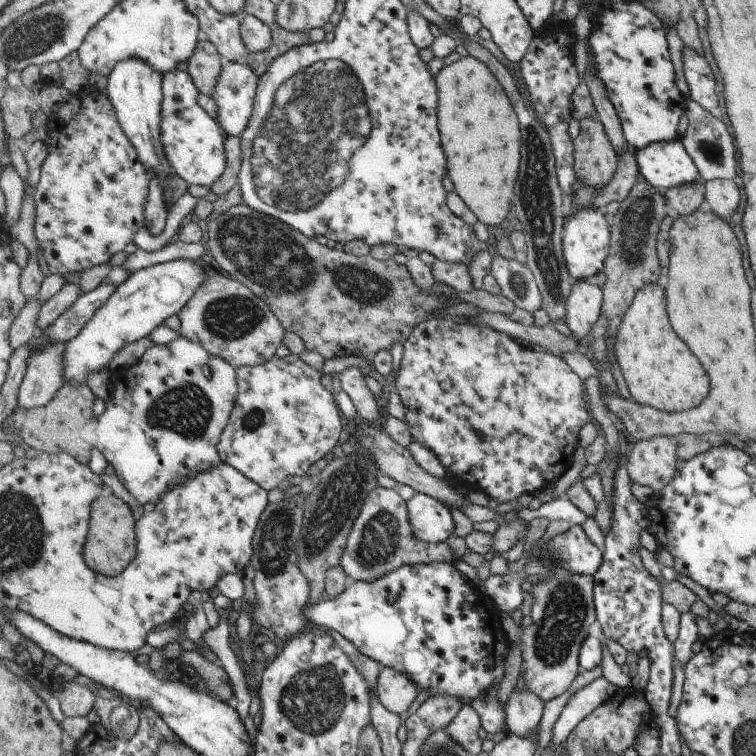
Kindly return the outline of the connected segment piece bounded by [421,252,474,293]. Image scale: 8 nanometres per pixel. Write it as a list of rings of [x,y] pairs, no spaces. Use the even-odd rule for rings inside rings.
[[[431,253],[421,254],[425,262],[431,262],[434,279],[441,284],[451,286],[457,292],[472,291],[474,280],[470,273],[470,267],[463,263],[450,263],[434,257]]]

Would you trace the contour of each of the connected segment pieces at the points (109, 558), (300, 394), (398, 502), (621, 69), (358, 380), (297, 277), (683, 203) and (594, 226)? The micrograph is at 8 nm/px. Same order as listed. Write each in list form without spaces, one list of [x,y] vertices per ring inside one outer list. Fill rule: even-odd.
[[[112,491],[101,495],[95,502],[90,520],[90,534],[86,542],[85,559],[91,570],[106,577],[119,577],[138,555],[137,518],[125,499]]]
[[[292,353],[283,358],[277,354],[269,362],[256,367],[239,367],[237,373],[237,402],[218,444],[222,461],[234,466],[269,492],[283,486],[291,476],[307,479],[309,468],[321,458],[325,459],[325,454],[339,444],[343,434],[339,406],[335,398],[331,400],[331,391],[321,382],[322,372]]]
[[[377,487],[364,500],[361,512],[353,525],[348,538],[341,566],[351,581],[373,582],[402,566],[429,564],[432,562],[454,562],[453,550],[449,544],[428,543],[415,538],[412,522],[408,513],[408,501],[401,498],[397,488]]]
[[[639,1],[605,2],[601,11],[591,17],[591,24],[588,42],[594,55],[594,69],[604,82],[607,98],[620,120],[629,147],[637,150],[652,142],[679,138],[677,120],[683,112],[685,99],[675,87],[660,18]]]
[[[356,366],[347,367],[341,374],[339,374],[340,386],[351,398],[356,407],[358,419],[370,424],[373,420],[380,419],[379,404],[365,376],[363,376],[361,368]]]
[[[243,202],[230,208],[227,212],[221,215],[212,216],[207,221],[207,247],[210,249],[214,259],[214,263],[222,270],[225,270],[229,274],[230,278],[235,278],[241,284],[245,284],[247,288],[251,288],[259,298],[265,300],[271,308],[271,312],[279,318],[281,326],[285,328],[285,331],[292,332],[299,335],[305,343],[307,351],[318,352],[323,358],[335,358],[342,357],[348,354],[362,354],[364,357],[368,356],[372,358],[379,352],[379,350],[389,350],[393,346],[393,342],[400,340],[404,343],[413,332],[416,326],[419,326],[425,321],[427,316],[437,310],[437,308],[446,308],[446,300],[442,296],[437,296],[433,293],[425,293],[420,289],[413,280],[410,270],[407,265],[397,264],[394,259],[382,261],[376,259],[373,255],[369,254],[366,257],[358,257],[357,255],[349,254],[346,250],[336,250],[335,246],[323,245],[323,242],[317,242],[315,239],[309,238],[304,235],[300,230],[295,227],[289,226],[282,220],[273,218],[272,216],[266,215],[265,213],[258,213],[258,210],[252,209],[247,203]]]
[[[697,175],[693,182],[671,187],[663,191],[667,205],[679,215],[686,215],[704,206],[704,180]]]
[[[589,207],[581,209],[564,224],[563,250],[564,257],[575,280],[593,279],[595,274],[603,272],[606,266],[607,254],[607,215]]]

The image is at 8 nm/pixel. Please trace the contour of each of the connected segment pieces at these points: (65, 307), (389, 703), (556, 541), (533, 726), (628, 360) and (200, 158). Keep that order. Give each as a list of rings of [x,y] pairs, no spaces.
[[[67,283],[53,295],[41,309],[38,320],[39,332],[48,329],[64,312],[67,312],[86,292],[79,283]]]
[[[383,666],[378,678],[377,693],[380,701],[394,713],[403,714],[417,700],[420,688],[406,674]]]
[[[572,525],[568,531],[555,535],[553,539],[550,539],[545,544],[546,550],[549,552],[544,554],[547,559],[555,559],[557,552],[557,558],[560,558],[564,568],[580,575],[594,576],[594,574],[598,572],[599,567],[602,566],[603,560],[605,560],[603,550],[597,548],[597,546],[591,542],[580,525]]]
[[[526,688],[511,694],[505,707],[509,733],[525,738],[533,737],[543,718],[543,706],[545,701]]]
[[[656,282],[645,285],[639,290],[632,304],[623,313],[621,324],[614,338],[613,352],[631,399],[639,404],[650,406],[656,412],[670,414],[685,412],[695,408],[707,396],[709,378],[705,370],[701,368],[699,360],[689,352],[689,348],[671,330],[667,322],[667,314],[665,314],[665,296]]]
[[[173,69],[164,74],[162,89],[162,142],[170,165],[187,184],[211,187],[227,168],[226,137],[222,126],[199,104],[200,90],[187,70]]]

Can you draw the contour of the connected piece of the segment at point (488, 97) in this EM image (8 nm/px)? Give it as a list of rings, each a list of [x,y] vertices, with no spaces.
[[[475,55],[462,56],[458,61],[443,66],[437,74],[441,104],[439,120],[443,126],[443,146],[451,162],[451,180],[455,182],[455,192],[466,206],[477,216],[477,219],[489,226],[499,226],[511,212],[515,189],[521,169],[521,126],[519,116],[505,94],[498,76]]]

